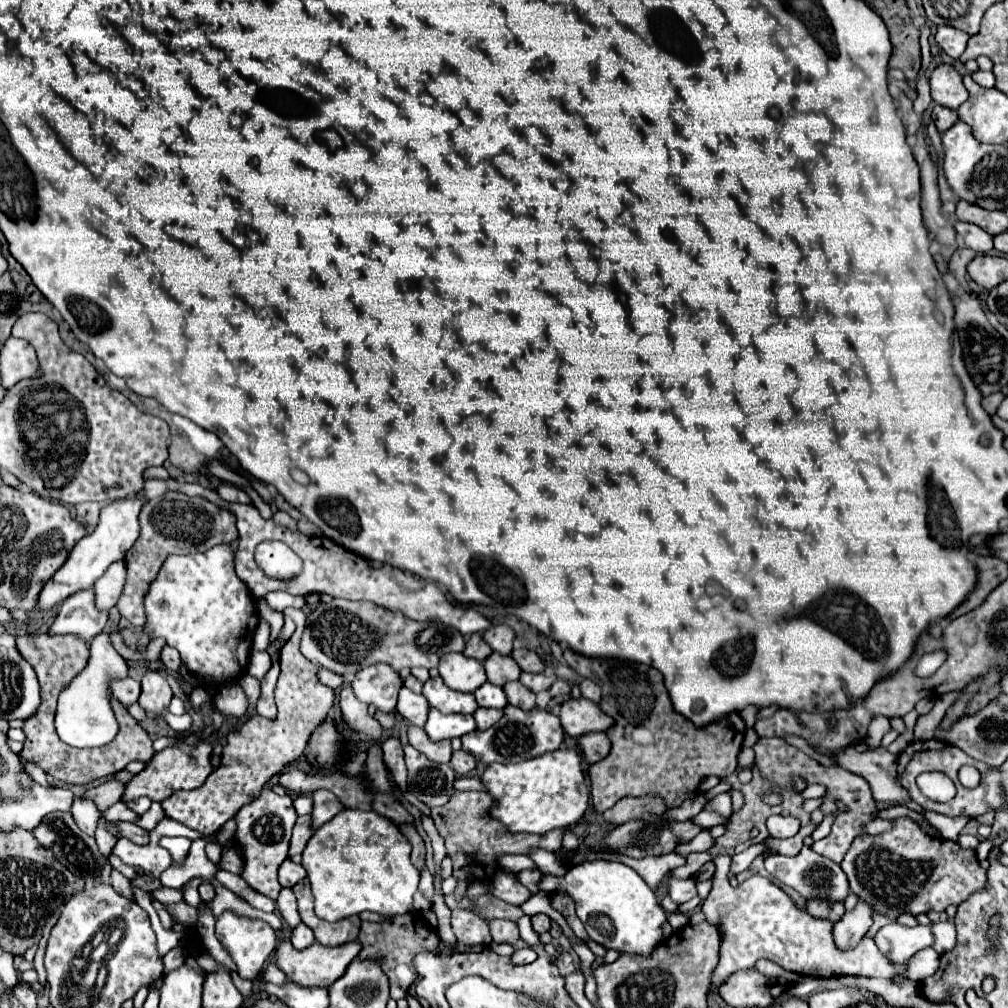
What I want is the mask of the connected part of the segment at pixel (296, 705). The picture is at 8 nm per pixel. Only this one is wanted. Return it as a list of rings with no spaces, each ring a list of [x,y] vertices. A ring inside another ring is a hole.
[[[285,609],[283,615],[291,617],[297,629],[279,651],[281,675],[275,687],[275,703],[279,709],[277,717],[251,717],[241,725],[239,731],[231,731],[227,735],[227,745],[223,747],[221,765],[207,777],[207,783],[195,791],[175,791],[175,795],[161,803],[167,817],[181,821],[199,833],[216,834],[225,821],[235,817],[245,803],[251,803],[261,793],[271,775],[281,773],[287,763],[301,757],[311,733],[327,719],[335,703],[335,693],[331,687],[319,681],[319,669],[299,651],[299,639],[305,629],[305,613],[301,609]]]

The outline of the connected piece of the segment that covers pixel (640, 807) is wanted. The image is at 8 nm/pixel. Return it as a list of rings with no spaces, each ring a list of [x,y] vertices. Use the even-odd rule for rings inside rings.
[[[623,797],[603,813],[603,819],[611,825],[621,825],[631,819],[641,819],[645,813],[661,815],[663,811],[665,805],[659,797]]]

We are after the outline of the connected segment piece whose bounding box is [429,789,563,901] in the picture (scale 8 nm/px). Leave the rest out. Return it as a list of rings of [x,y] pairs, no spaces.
[[[453,789],[451,799],[443,807],[429,807],[431,819],[435,821],[435,827],[439,835],[445,839],[447,857],[453,861],[453,877],[459,881],[455,887],[455,899],[459,901],[471,881],[487,881],[487,875],[493,877],[495,873],[507,871],[499,861],[505,855],[529,855],[533,847],[547,849],[547,851],[559,851],[561,849],[561,835],[563,829],[549,831],[547,835],[513,835],[507,831],[507,827],[495,819],[489,817],[491,809],[491,795],[485,791],[459,791]]]

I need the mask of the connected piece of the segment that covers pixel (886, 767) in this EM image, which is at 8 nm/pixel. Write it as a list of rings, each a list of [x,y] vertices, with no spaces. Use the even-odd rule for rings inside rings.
[[[849,747],[847,751],[835,751],[833,755],[843,769],[857,773],[871,783],[875,801],[891,803],[891,805],[913,803],[907,791],[899,787],[897,769],[895,769],[897,755],[889,753],[885,747],[879,747],[875,751],[863,751],[863,753]]]

